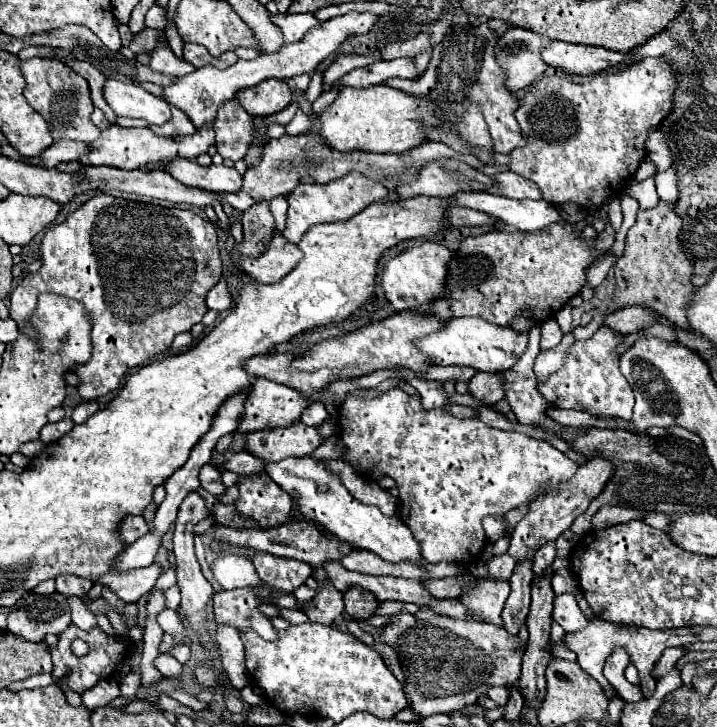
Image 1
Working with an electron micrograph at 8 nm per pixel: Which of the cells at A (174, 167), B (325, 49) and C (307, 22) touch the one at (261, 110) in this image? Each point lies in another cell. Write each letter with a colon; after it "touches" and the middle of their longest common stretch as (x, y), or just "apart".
A: apart
B: touches (261, 82)
C: apart

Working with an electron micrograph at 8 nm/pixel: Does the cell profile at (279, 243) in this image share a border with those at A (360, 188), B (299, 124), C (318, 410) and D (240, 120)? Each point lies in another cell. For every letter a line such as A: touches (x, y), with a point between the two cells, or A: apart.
A: touches (288, 239)
B: apart
C: apart
D: apart

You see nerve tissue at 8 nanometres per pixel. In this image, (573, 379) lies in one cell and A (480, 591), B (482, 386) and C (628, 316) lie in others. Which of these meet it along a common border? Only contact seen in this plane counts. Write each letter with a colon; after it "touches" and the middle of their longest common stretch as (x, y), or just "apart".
A: apart
B: apart
C: touches (612, 329)

